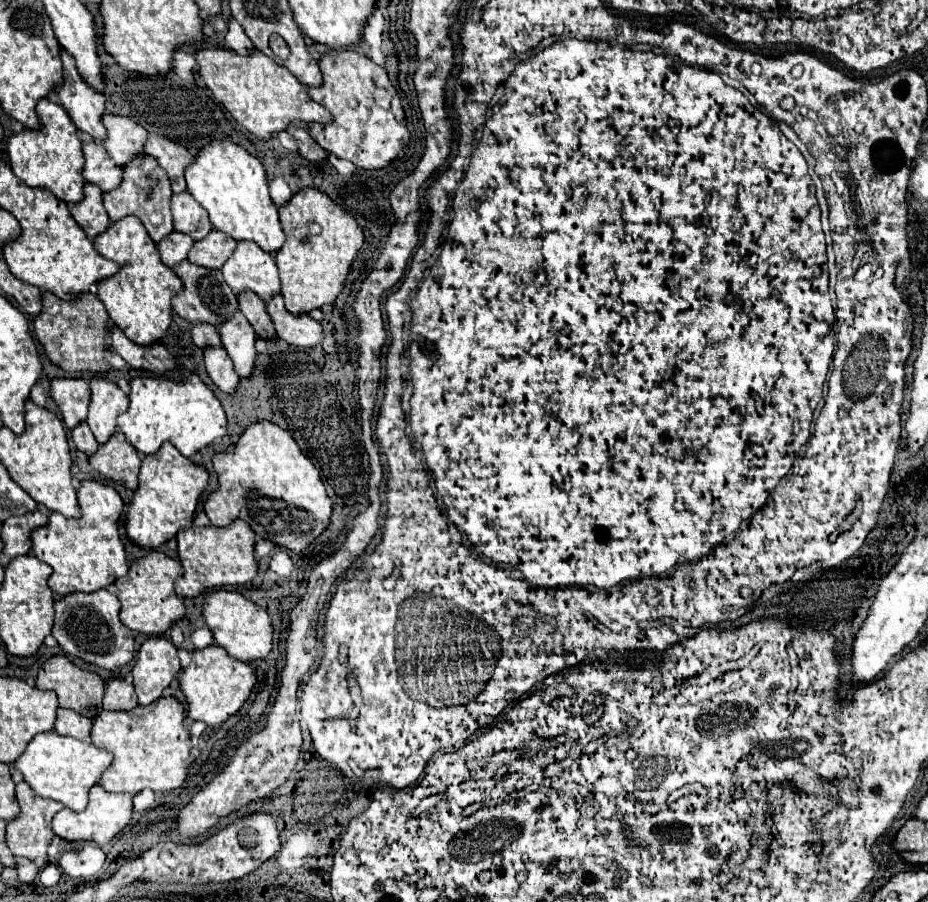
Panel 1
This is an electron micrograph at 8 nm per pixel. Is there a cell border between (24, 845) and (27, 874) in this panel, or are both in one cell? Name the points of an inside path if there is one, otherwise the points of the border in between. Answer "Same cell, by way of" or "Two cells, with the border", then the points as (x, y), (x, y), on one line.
Two cells, with the border (16, 857), (25, 857), (29, 860), (37, 861)

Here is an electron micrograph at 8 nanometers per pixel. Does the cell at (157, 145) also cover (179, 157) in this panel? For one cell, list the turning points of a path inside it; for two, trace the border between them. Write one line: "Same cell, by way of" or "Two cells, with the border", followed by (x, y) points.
Same cell, by way of (167, 145)

